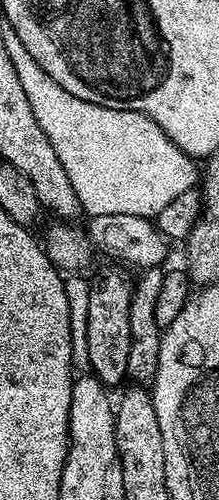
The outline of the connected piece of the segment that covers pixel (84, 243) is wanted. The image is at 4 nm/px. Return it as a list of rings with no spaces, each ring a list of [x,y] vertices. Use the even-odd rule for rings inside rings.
[[[101,215],[88,220],[87,237],[71,223],[55,223],[47,229],[45,248],[47,258],[55,264],[60,271],[83,271],[91,261],[91,241],[103,253],[111,257],[120,257],[122,264],[136,265],[136,270],[153,269],[162,266],[167,257],[168,238],[159,231],[159,226],[152,218],[141,215]]]

